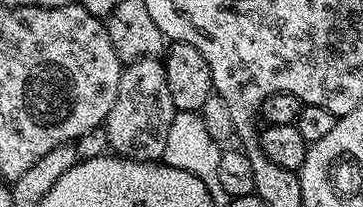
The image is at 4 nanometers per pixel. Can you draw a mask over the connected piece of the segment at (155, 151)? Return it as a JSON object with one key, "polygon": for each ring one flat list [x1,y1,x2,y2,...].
{"polygon":[[158,56,140,57,126,66,119,80,117,99,105,122,107,144,116,154,137,161,159,161,165,151,165,139,169,139,169,123,173,123,177,110,173,95,169,95,169,83,165,79,165,64]]}

